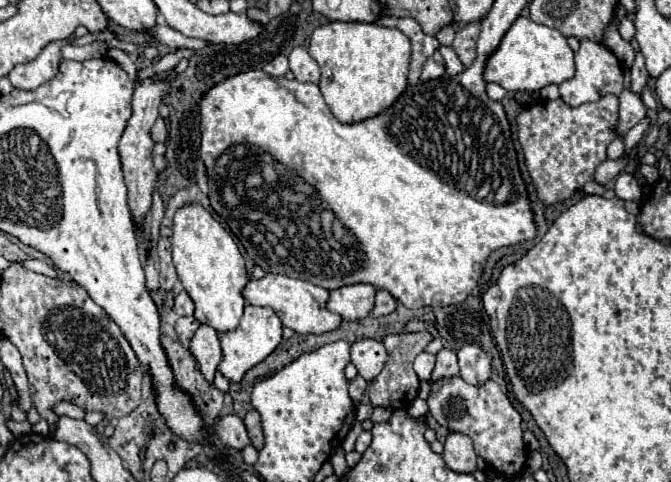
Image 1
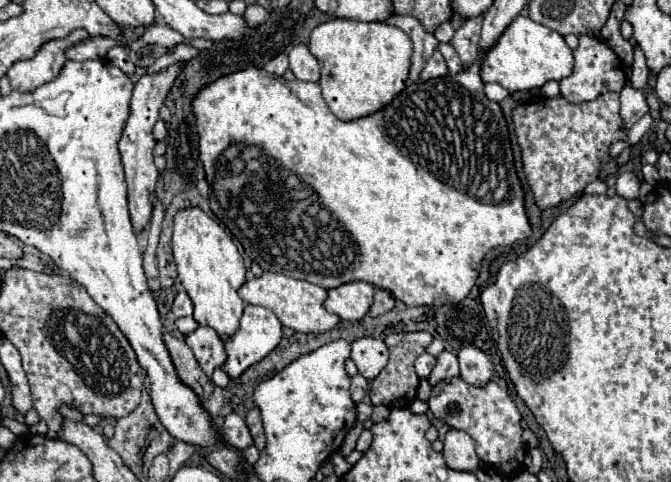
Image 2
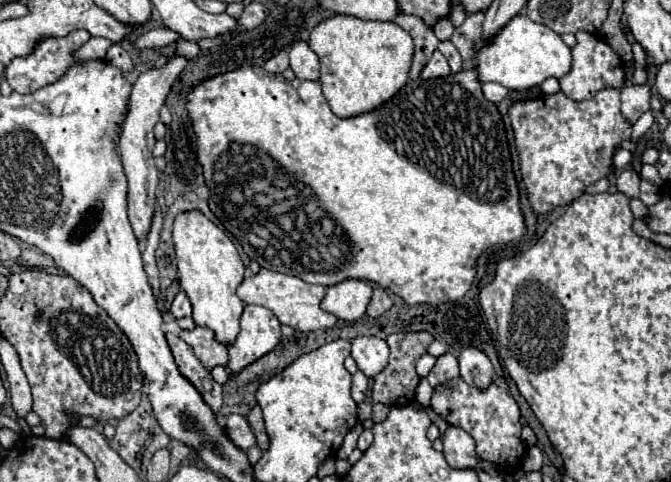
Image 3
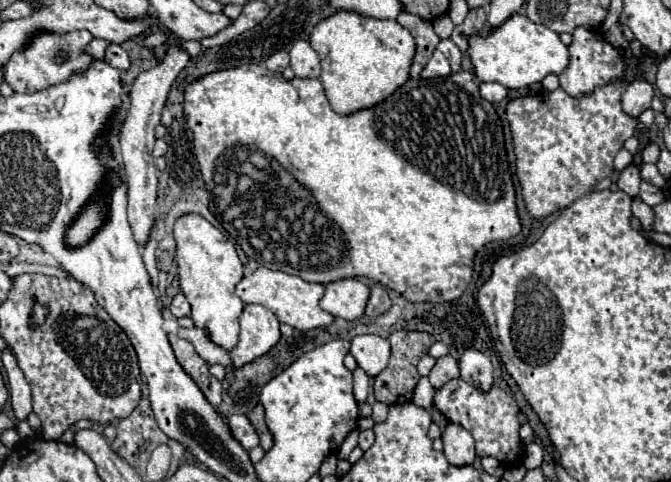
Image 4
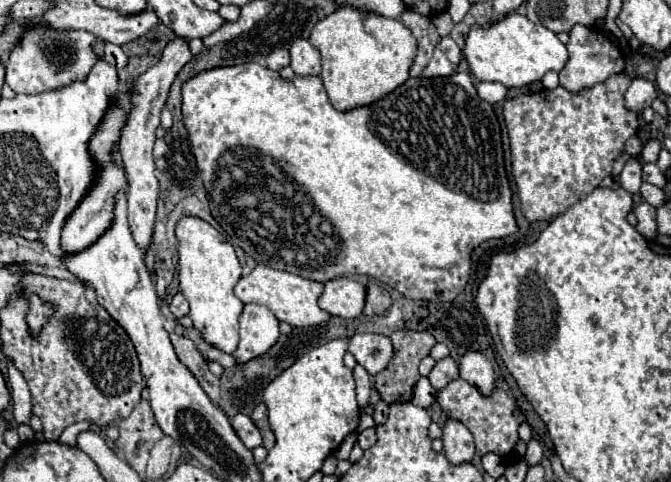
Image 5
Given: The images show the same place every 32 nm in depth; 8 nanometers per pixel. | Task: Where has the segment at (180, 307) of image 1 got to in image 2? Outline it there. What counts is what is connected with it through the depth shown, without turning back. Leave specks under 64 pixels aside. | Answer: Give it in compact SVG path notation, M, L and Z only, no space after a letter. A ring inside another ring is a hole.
M180 290L178 294L176 294L176 300L174 300L174 304L172 304L172 312L180 318L180 316L192 316L192 300L188 298L188 294L184 292L184 290Z

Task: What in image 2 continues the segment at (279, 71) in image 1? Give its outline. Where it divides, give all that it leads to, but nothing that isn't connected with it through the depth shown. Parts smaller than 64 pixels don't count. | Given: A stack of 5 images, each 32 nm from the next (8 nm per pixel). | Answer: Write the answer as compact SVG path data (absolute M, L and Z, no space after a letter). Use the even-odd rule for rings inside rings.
M286 54L274 56L274 58L264 66L264 70L270 72L270 74L276 74L276 76L282 76L282 74L288 70L288 56L286 56Z

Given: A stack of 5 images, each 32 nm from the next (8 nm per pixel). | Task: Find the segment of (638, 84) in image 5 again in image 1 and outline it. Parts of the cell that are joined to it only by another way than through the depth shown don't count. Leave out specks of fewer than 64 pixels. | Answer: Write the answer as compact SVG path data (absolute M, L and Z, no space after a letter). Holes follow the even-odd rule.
M622 90L622 94L620 94L620 120L618 120L616 132L624 136L644 116L646 116L646 106L642 102L642 96L632 90Z

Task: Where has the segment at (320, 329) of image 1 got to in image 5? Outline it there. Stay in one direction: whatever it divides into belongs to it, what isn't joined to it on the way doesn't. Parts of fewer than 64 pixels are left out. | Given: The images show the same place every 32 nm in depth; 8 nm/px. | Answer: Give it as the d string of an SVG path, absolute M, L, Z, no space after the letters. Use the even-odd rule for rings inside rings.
M258 264L256 268L252 268L250 274L242 276L238 280L238 284L234 286L234 294L244 302L244 304L260 304L266 306L278 320L288 322L292 326L298 328L308 328L308 326L316 326L326 322L330 316L318 306L318 296L322 294L324 286L320 282L290 274L290 272L282 272L282 270L274 270L268 268L264 264Z

